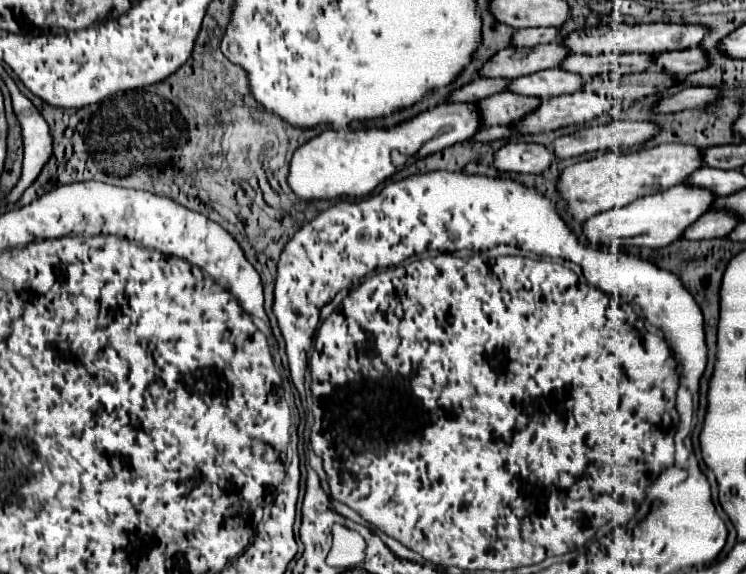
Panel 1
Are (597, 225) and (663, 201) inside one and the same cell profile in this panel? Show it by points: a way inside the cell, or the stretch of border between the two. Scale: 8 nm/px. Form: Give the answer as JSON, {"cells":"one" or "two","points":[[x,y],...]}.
{"cells":"one","points":[[600,222]]}

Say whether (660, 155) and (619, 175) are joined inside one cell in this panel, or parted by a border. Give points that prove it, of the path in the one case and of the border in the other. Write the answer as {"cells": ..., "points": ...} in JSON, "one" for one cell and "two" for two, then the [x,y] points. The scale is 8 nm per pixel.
{"cells":"one","points":[[639,163]]}

